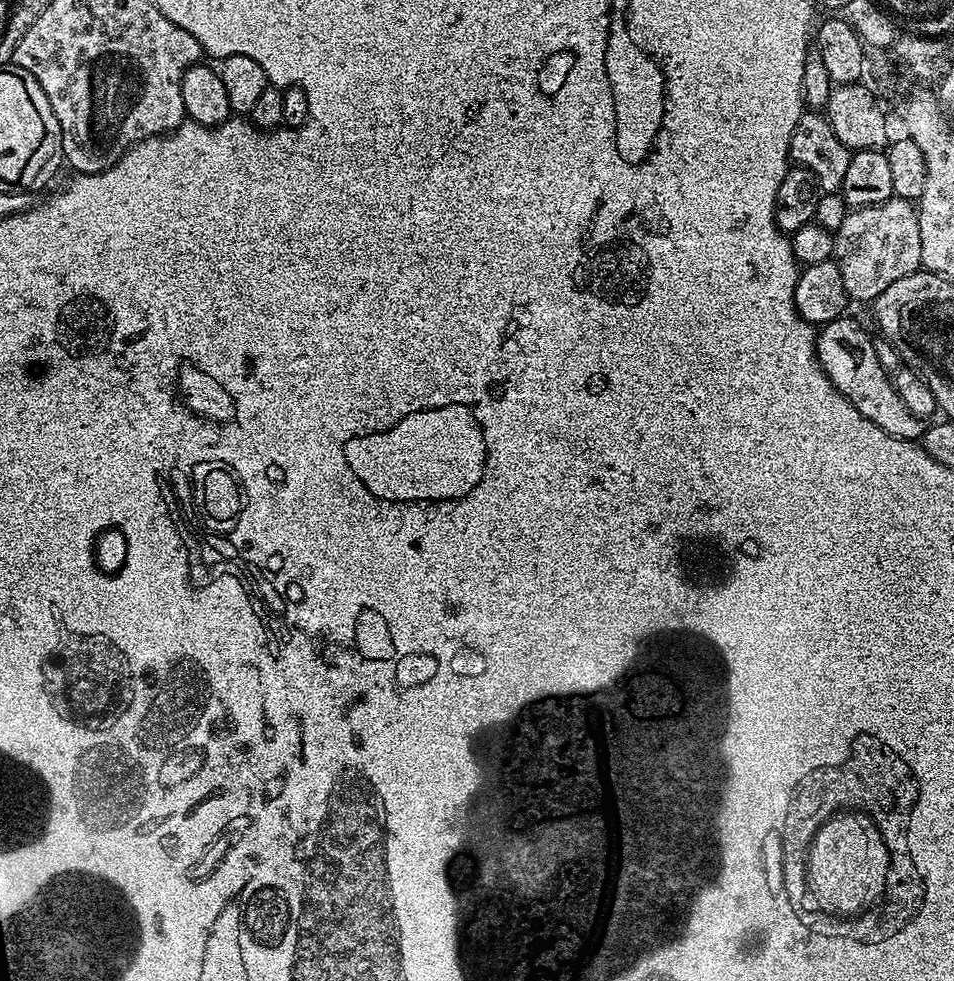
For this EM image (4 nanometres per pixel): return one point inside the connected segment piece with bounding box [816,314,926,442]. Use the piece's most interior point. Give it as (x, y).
(847, 357)

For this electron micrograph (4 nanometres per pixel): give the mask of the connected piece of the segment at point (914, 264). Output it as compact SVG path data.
M893 198L874 206L849 210L842 226L835 232L834 239L834 259L842 270L842 284L846 286L848 295L853 301L871 302L878 294L882 294L882 290L886 290L886 286L898 282L898 278L906 278L921 271L922 234L918 226L918 212L911 200Z

